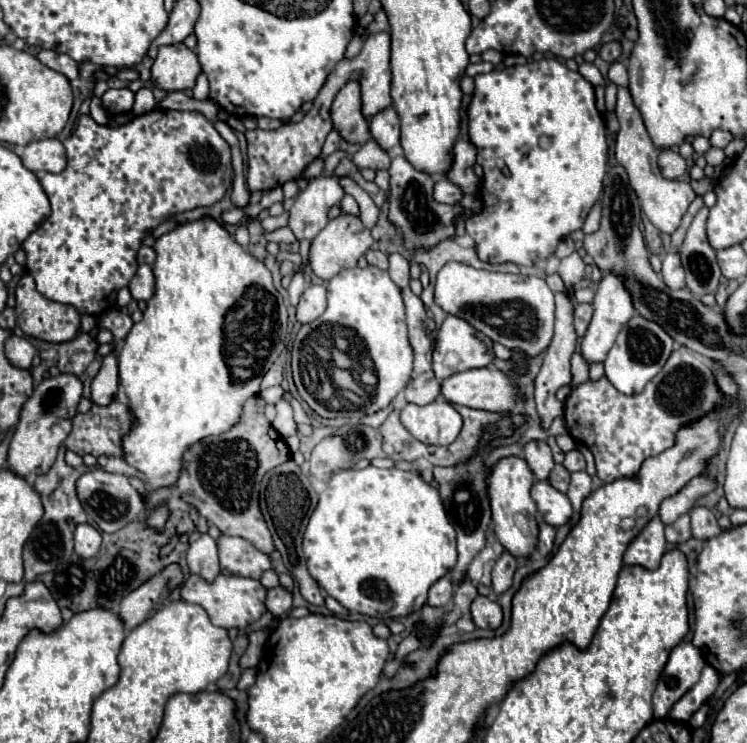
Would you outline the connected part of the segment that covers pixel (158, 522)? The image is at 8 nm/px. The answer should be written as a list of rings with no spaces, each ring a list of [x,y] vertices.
[[[158,507],[148,515],[148,525],[152,527],[164,527],[164,521],[168,517],[168,509],[166,507]]]

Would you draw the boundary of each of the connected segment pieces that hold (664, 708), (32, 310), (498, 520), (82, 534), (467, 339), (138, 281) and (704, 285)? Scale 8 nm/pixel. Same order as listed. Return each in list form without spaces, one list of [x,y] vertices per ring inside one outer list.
[[[678,643],[668,657],[658,687],[654,691],[654,717],[664,719],[670,707],[700,679],[700,671],[706,665],[702,653],[692,643]]]
[[[22,275],[22,279],[16,285],[16,315],[18,315],[18,325],[28,337],[36,337],[42,341],[50,343],[62,343],[70,341],[78,335],[78,325],[80,325],[80,313],[72,305],[56,303],[52,299],[46,299],[36,291],[32,275]]]
[[[502,457],[494,465],[488,477],[488,497],[490,497],[490,507],[492,507],[494,533],[498,541],[504,545],[504,549],[510,551],[514,557],[520,557],[520,555],[528,557],[536,549],[538,523],[534,519],[536,503],[530,497],[532,483],[534,483],[534,473],[528,469],[528,463],[520,457]]]
[[[80,523],[80,525],[76,527],[76,531],[74,531],[74,541],[76,541],[74,551],[76,551],[80,557],[88,559],[88,557],[94,557],[94,555],[98,553],[102,535],[100,535],[100,531],[98,531],[96,527],[92,527],[92,525],[88,525],[88,523]]]
[[[448,315],[436,335],[436,347],[434,347],[434,373],[438,379],[448,379],[454,373],[466,371],[466,369],[474,369],[474,367],[486,367],[496,359],[494,349],[492,349],[492,341],[488,337],[484,337],[482,333],[478,333],[476,329],[472,329],[472,325],[468,325],[468,321],[460,319],[460,317],[452,317]]]
[[[140,265],[138,271],[134,273],[130,285],[128,285],[132,299],[136,301],[148,301],[154,293],[154,275],[152,275],[152,267],[150,265]]]
[[[702,207],[696,213],[692,225],[688,227],[684,243],[680,247],[682,265],[686,271],[686,285],[698,297],[714,293],[720,283],[720,267],[716,263],[716,253],[706,239],[706,219],[708,207]]]

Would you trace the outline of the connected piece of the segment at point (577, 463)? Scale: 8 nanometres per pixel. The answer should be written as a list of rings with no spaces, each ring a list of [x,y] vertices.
[[[570,451],[566,453],[566,459],[564,459],[564,467],[574,473],[574,471],[584,471],[586,469],[586,463],[584,463],[584,457],[580,451]]]

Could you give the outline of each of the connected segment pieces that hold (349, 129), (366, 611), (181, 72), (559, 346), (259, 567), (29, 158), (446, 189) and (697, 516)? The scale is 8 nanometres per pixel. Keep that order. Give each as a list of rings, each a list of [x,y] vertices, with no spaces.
[[[356,81],[346,83],[330,109],[334,131],[348,143],[366,143],[370,139],[368,121],[360,113],[360,85]]]
[[[368,465],[364,469],[346,469],[346,471],[340,471],[336,473],[330,481],[328,481],[328,487],[320,493],[320,501],[308,521],[308,527],[304,531],[304,541],[302,541],[302,547],[304,547],[304,555],[306,555],[306,565],[308,565],[308,571],[310,575],[318,581],[318,585],[330,595],[334,597],[340,605],[344,605],[348,611],[354,611],[354,613],[362,613],[362,615],[368,615],[368,617],[376,617],[376,619],[396,619],[396,617],[406,617],[410,613],[416,613],[424,607],[426,599],[428,599],[428,589],[440,579],[444,577],[452,565],[456,565],[456,531],[454,527],[450,525],[448,521],[448,515],[446,515],[446,509],[444,509],[444,503],[442,503],[442,497],[438,493],[438,489],[430,487],[420,475],[416,473],[410,473],[410,471],[400,471],[396,467],[392,469],[378,469],[374,465]]]
[[[184,43],[166,45],[158,49],[148,87],[160,87],[166,93],[184,91],[188,87],[194,87],[196,75],[200,71],[202,69],[196,53],[190,51]]]
[[[556,293],[556,327],[554,327],[554,339],[546,351],[542,369],[536,377],[536,409],[542,417],[542,427],[548,429],[554,417],[560,417],[564,413],[564,403],[556,399],[556,391],[564,385],[572,385],[572,373],[570,373],[570,357],[576,349],[576,331],[574,331],[574,303],[568,293]]]
[[[220,535],[216,539],[220,567],[224,573],[260,579],[264,571],[270,569],[270,557],[256,549],[250,541],[230,535]]]
[[[58,139],[32,141],[24,147],[24,167],[32,173],[60,173],[66,167],[66,151]]]
[[[440,179],[436,185],[434,185],[434,197],[436,201],[440,203],[448,203],[448,205],[454,205],[456,201],[462,199],[462,191],[450,183],[448,179]]]
[[[694,507],[690,511],[692,517],[692,537],[700,539],[700,541],[708,541],[708,537],[716,537],[716,533],[722,533],[716,517],[710,509],[706,507]]]

